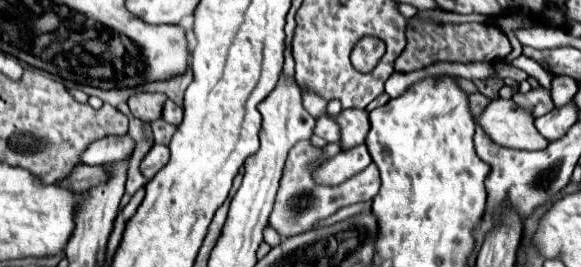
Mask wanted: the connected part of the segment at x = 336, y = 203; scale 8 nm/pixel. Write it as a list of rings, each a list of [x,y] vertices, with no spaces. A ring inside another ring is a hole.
[[[301,140],[299,144],[295,144],[295,148],[291,148],[291,152],[287,156],[287,164],[283,168],[283,180],[279,182],[279,192],[275,196],[273,212],[269,216],[269,226],[273,230],[277,230],[281,234],[281,238],[289,238],[289,236],[307,232],[307,230],[315,228],[321,220],[333,216],[337,210],[341,210],[349,204],[355,204],[355,202],[373,200],[375,194],[379,192],[381,180],[379,180],[379,170],[375,168],[375,164],[369,164],[359,174],[351,176],[349,180],[345,180],[345,184],[337,184],[337,186],[315,184],[315,178],[313,178],[315,168],[319,168],[323,162],[325,162],[323,150],[315,148],[309,140]]]

